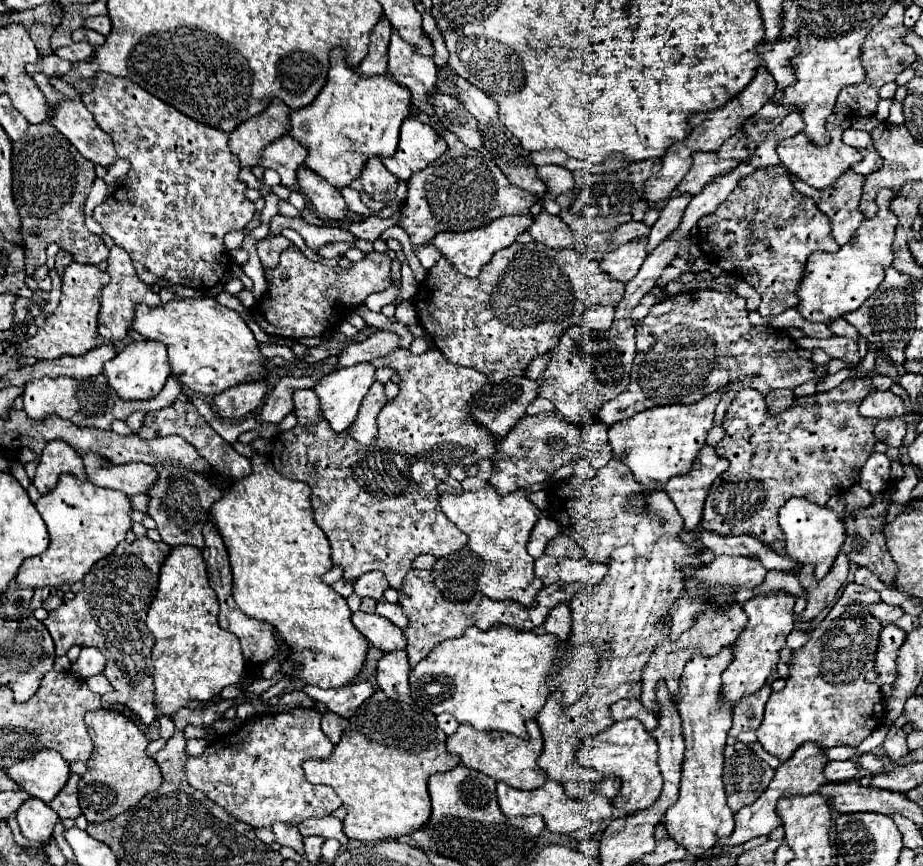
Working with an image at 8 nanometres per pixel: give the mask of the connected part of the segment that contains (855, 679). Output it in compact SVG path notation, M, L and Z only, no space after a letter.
M855 582L847 584L843 596L831 608L825 620L821 620L819 626L811 630L809 642L793 652L793 660L789 664L791 676L787 678L787 686L781 692L773 692L769 696L765 704L765 718L761 722L761 728L755 732L757 740L771 756L779 760L789 760L793 752L805 742L817 742L823 748L843 744L859 746L879 726L879 722L883 720L881 692L877 684L869 684L865 680L867 662L875 658L879 632L883 630L881 622L869 614L869 606L875 602L881 602L879 592L867 586L859 586Z

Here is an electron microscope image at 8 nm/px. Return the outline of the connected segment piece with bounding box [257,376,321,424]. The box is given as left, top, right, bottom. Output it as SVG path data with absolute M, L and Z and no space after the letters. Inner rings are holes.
M283 376L275 384L275 388L269 392L261 412L259 412L259 422L265 424L279 424L287 414L293 412L293 392L299 388L315 388L315 384L321 380L321 376Z

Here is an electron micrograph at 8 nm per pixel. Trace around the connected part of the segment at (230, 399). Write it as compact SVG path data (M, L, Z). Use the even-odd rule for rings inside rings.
M249 382L233 386L213 398L213 406L221 418L245 418L255 412L267 394L267 382Z

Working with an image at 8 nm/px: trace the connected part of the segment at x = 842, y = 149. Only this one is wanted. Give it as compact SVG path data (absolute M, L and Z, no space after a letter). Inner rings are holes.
M829 124L827 130L829 130L829 136L831 136L831 142L825 144L825 146L815 146L813 142L805 140L807 134L799 132L799 134L791 136L791 138L783 138L783 140L779 142L779 148L777 148L779 158L781 158L781 164L783 164L789 172L793 172L795 176L799 176L803 182L807 182L809 186L815 186L815 188L825 188L825 186L835 184L835 180L837 180L845 170L849 170L851 164L855 164L855 162L859 162L859 160L863 158L857 148L851 148L851 146L843 144L843 140L841 140L843 128L839 128L839 126L835 126L835 124Z

